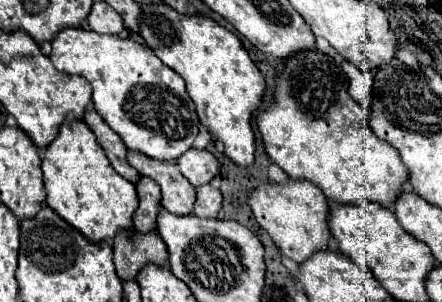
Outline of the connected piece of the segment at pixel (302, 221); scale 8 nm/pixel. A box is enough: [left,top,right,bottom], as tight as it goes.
[249,179,331,263]

